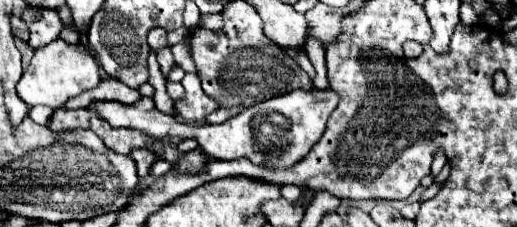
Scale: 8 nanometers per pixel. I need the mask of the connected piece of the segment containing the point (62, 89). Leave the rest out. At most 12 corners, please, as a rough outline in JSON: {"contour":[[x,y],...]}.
{"contour":[[84,47],[36,49],[16,93],[60,109],[100,83]]}

